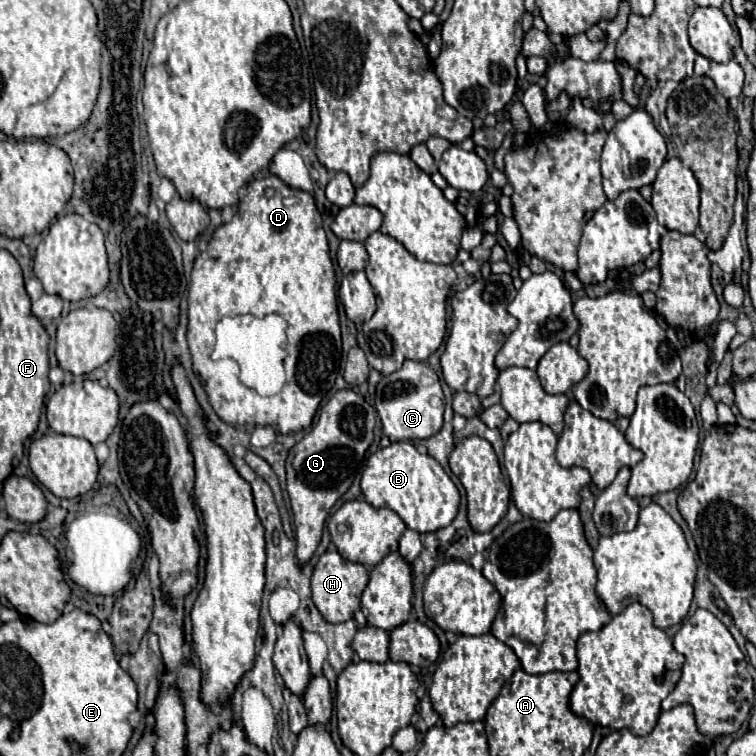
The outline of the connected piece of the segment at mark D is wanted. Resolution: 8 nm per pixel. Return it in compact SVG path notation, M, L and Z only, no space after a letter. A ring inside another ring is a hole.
M276 175L252 179L234 219L220 225L210 247L196 257L188 293L192 369L202 379L210 405L222 421L234 427L246 425L246 429L272 427L280 435L312 425L320 401L336 381L342 359L334 287L336 275L314 197L288 187ZM226 315L228 319L222 319ZM252 351L286 355L286 383L278 395L260 397L256 389L244 387L240 359L248 359Z

